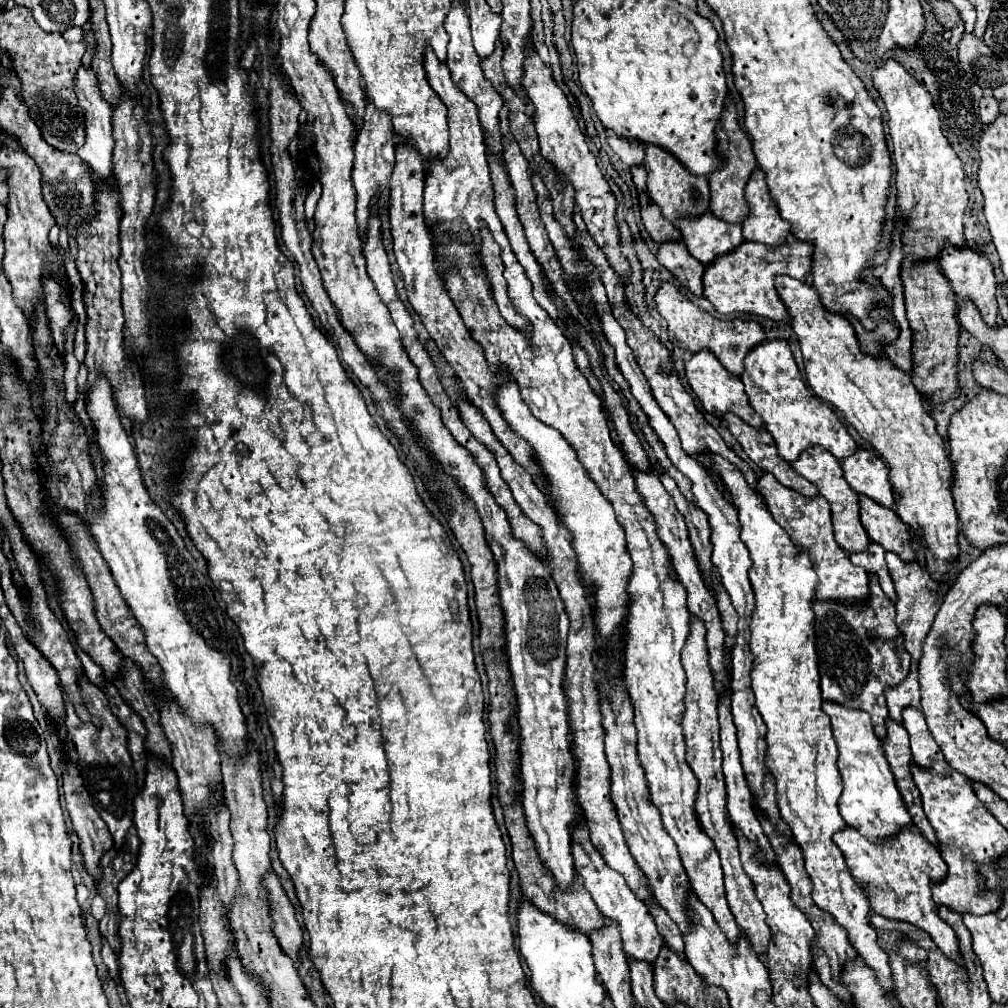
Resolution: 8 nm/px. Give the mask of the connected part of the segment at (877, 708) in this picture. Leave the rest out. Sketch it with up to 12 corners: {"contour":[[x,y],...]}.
{"contour":[[813,602],[823,698],[885,740],[885,686],[909,674],[895,604]]}

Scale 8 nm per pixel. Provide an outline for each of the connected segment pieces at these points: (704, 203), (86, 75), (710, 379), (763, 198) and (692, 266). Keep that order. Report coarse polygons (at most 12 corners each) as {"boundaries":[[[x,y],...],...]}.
{"boundaries":[[[647,146],[647,194],[665,220],[709,210],[709,182]],[[91,68],[75,74],[87,140],[77,152],[95,178],[113,176],[111,106]],[[709,350],[685,362],[687,378],[703,408],[727,412],[753,428],[763,426],[749,406],[741,378]],[[763,170],[745,188],[751,214],[743,238],[785,244],[791,226],[779,216]],[[683,242],[661,244],[657,260],[683,288],[703,296],[703,270]]]}

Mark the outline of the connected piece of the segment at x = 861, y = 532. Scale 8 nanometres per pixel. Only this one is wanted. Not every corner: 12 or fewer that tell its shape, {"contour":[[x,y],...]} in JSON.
{"contour":[[813,446],[791,466],[831,504],[835,540],[867,550],[859,494],[841,464]]}

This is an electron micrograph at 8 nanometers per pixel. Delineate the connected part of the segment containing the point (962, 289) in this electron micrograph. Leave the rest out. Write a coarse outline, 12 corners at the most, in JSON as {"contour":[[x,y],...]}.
{"contour":[[945,246],[939,268],[957,300],[973,302],[997,326],[991,262],[971,248]]}

